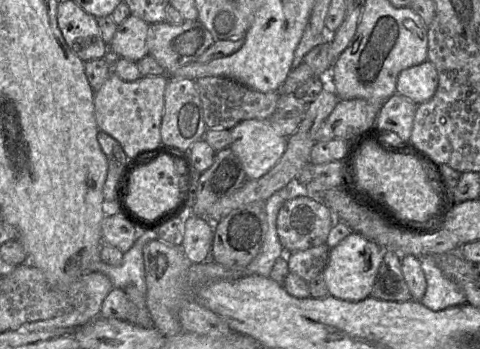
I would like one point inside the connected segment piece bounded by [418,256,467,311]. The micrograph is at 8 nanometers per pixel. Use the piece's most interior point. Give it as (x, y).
(441, 292)

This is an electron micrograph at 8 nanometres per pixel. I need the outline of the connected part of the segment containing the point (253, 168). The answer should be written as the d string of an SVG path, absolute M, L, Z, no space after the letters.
M250 119L238 123L231 130L229 148L238 157L246 174L247 180L256 180L272 169L284 154L287 138L279 134L268 119Z

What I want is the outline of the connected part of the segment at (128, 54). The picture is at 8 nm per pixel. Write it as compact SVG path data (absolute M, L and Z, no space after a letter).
M131 14L117 26L108 49L120 58L138 62L149 55L147 49L149 26L148 23Z

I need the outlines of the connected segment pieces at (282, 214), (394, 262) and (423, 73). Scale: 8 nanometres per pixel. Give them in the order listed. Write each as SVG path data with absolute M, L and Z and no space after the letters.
M297 192L280 208L276 228L285 253L292 253L326 243L335 222L332 211L318 198Z
M384 250L383 259L375 278L371 297L391 302L412 300L401 269L401 256L391 250Z
M428 60L400 72L397 78L396 94L420 105L435 94L439 77L435 66Z

